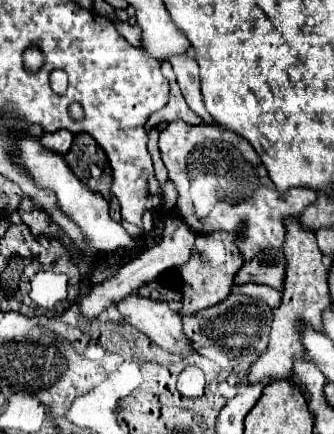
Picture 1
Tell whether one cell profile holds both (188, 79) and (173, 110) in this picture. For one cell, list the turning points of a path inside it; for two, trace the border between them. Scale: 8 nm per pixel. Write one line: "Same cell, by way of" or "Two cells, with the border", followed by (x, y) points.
Two cells, with the border (169, 65), (173, 67), (177, 84), (179, 84), (180, 90), (184, 95), (186, 104), (203, 121)

